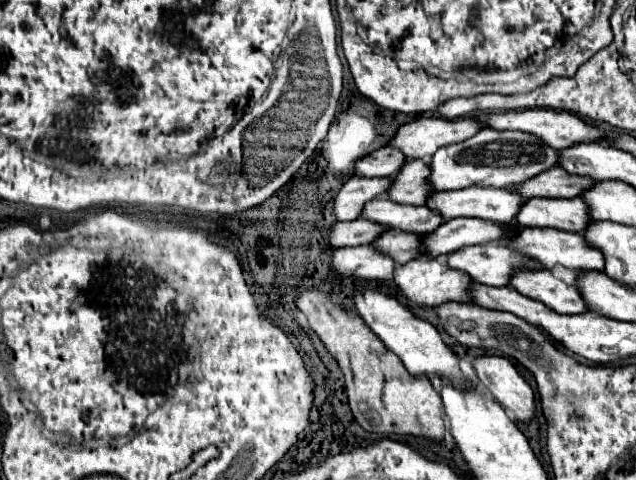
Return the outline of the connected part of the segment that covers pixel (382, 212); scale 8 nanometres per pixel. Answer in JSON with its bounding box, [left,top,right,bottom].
[363,199,445,233]

